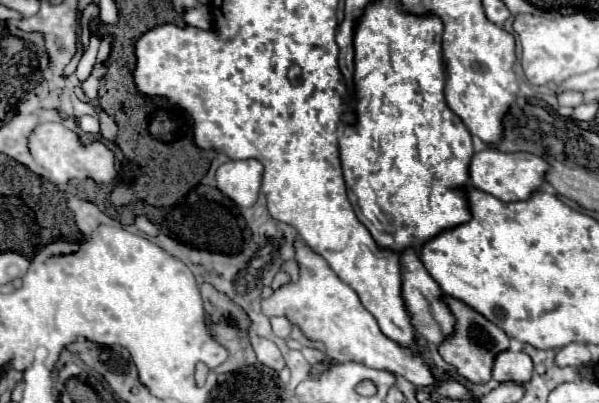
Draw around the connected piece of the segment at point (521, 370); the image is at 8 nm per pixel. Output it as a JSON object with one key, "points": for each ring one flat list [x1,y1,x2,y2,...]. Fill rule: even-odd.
{"points":[[505,349,501,353,497,353,495,361,493,361,493,379,497,379,499,383,503,381,519,381,519,383,529,383,533,371,533,361,525,351,511,351]]}

